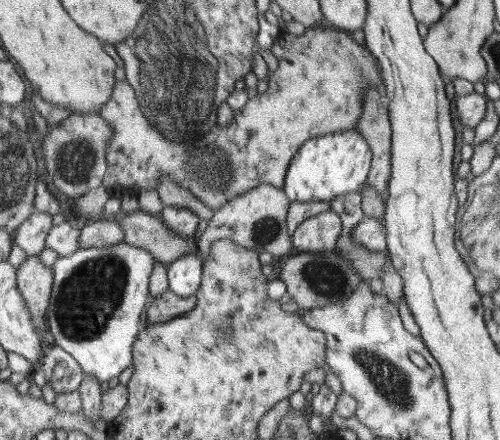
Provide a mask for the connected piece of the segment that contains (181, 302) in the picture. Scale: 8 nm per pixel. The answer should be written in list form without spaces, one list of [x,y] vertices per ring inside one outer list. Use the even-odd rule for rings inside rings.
[[[170,289],[157,297],[151,298],[147,306],[147,318],[145,322],[165,323],[173,318],[180,317],[184,313],[190,313],[197,306],[196,294],[180,296]]]

